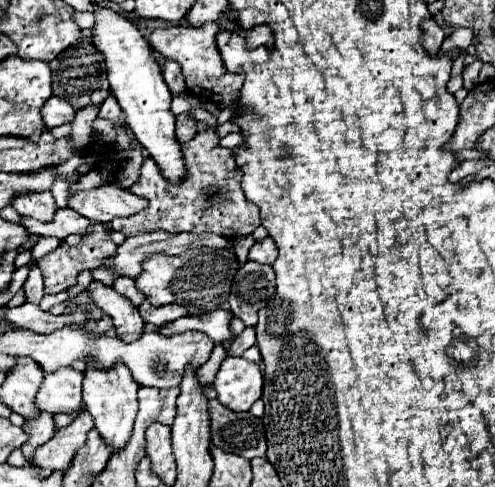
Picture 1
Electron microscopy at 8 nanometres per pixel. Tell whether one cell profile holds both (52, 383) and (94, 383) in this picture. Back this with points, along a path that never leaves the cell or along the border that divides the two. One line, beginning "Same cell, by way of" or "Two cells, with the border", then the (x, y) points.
Two cells, with the border (83, 372), (84, 380), (82, 383), (82, 399), (84, 402), (84, 410)

